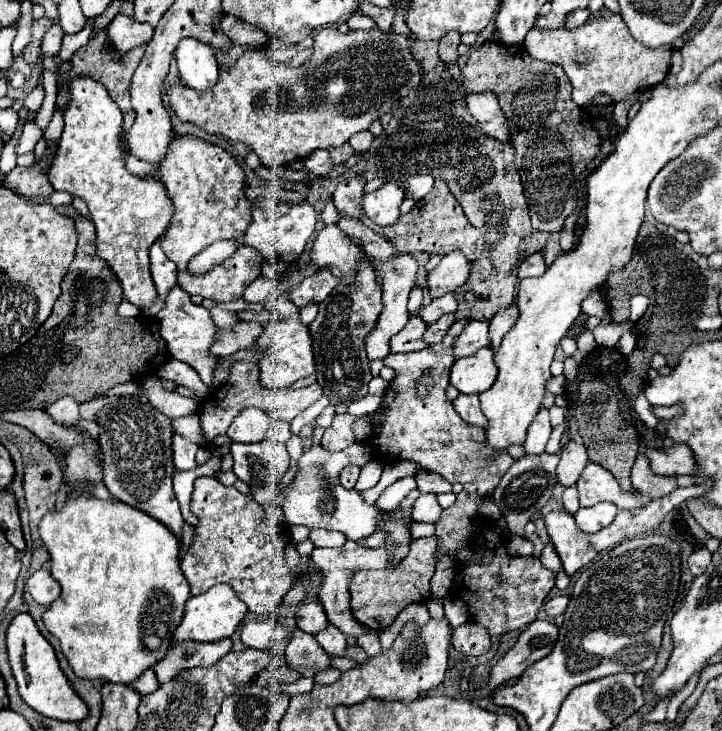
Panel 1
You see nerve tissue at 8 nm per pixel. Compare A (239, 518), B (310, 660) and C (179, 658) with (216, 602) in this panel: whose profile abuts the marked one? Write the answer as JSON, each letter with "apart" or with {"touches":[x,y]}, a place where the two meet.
{"A":{"touches":[231,588]},"B":"apart","C":{"touches":[200,641]}}

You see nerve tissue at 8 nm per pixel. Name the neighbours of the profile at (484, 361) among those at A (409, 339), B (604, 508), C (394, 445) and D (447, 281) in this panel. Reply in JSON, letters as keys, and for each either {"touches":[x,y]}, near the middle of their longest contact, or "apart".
{"A":"apart","B":"apart","C":{"touches":[450,370]},"D":"apart"}

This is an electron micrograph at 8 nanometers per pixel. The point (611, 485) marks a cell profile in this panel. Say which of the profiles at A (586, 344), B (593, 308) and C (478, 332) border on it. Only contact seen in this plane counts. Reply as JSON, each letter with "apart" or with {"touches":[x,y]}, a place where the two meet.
{"A":"apart","B":"apart","C":"apart"}

